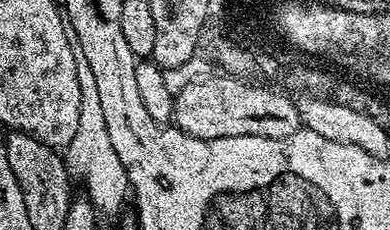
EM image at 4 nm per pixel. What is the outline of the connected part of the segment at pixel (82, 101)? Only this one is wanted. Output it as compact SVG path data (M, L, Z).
M69 29L68 39L70 48L74 52L74 64L78 68L79 94L76 132L64 152L65 165L69 171L84 181L85 195L101 213L110 214L118 211L124 198L127 199L130 187L128 174L122 164L106 127L106 116L102 109L102 100L99 99L98 84L94 81L94 72L90 72L90 64L82 53L82 44L78 44L78 32Z

